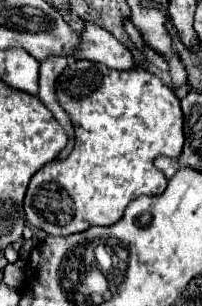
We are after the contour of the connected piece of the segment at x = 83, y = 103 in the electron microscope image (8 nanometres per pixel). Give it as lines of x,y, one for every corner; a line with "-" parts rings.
70,59
68,67
58,77
56,99
72,119
76,141
66,159
46,163
30,179
24,211
26,219
34,227
46,231
48,235
74,235
92,225
112,225
122,219
130,201
140,195
160,195
166,189
168,181
152,161
156,155
178,157
182,153
184,117
178,97
170,87
162,85
160,77
140,67
130,71
112,71
92,61

